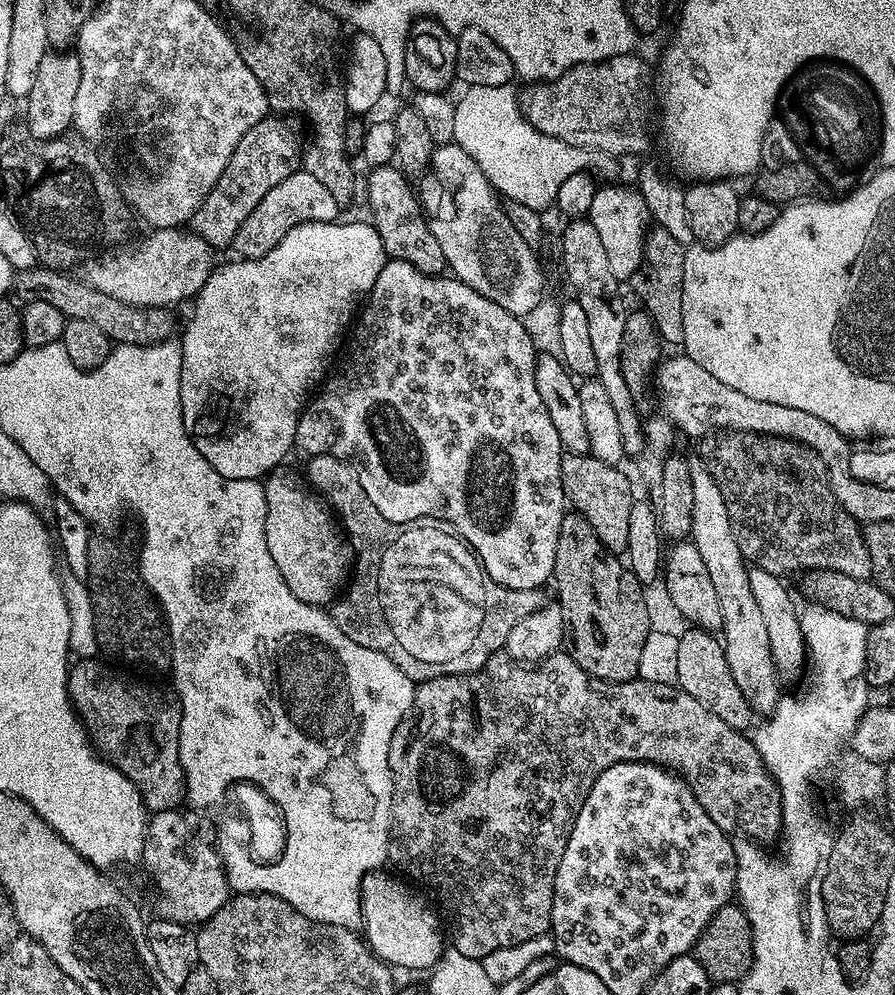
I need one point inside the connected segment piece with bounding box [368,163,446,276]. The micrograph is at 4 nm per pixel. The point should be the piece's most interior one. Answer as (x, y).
(407, 235)

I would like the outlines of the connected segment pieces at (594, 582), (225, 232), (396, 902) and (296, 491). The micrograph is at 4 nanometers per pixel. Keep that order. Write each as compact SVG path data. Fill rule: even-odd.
M565 511L562 530L556 532L556 537L558 546L554 554L552 575L556 592L560 595L558 603L564 612L566 640L569 645L572 643L570 654L576 659L578 666L586 670L588 676L611 684L637 679L642 646L645 645L650 631L642 585L631 569L622 563L621 557L608 551L608 547L600 541L598 534L594 534L590 522L586 522L586 518L582 518L576 511Z
M265 118L259 120L238 142L230 162L225 166L223 174L218 178L218 182L204 198L204 203L197 207L192 215L190 228L195 235L201 236L208 243L209 248L219 250L228 248L242 222L250 218L254 206L270 194L278 182L290 178L298 170L298 165L302 160L302 152L296 149L296 136L290 129L284 128L280 118Z
M384 870L370 872L360 884L363 939L372 952L389 966L431 969L446 951L446 932L441 917L411 883L395 880L386 873Z
M284 470L273 471L263 481L266 546L270 550L270 558L274 558L274 566L278 566L282 582L290 586L290 594L294 594L294 598L317 606L331 605L349 583L354 568L352 545L338 527L332 509L309 487L305 477L301 473L299 476L296 472L280 471Z

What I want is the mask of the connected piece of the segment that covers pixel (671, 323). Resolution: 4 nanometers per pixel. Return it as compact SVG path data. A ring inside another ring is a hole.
M656 226L647 233L644 241L644 257L640 268L630 279L640 295L643 311L650 317L661 341L665 345L683 345L682 334L682 270L686 259L685 245L678 242L666 230Z

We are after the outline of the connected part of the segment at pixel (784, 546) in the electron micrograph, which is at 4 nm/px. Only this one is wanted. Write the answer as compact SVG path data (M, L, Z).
M717 431L699 441L699 459L722 490L726 510L741 554L749 565L781 578L791 572L837 572L850 578L872 580L872 563L866 550L862 524L835 500L824 467L824 457L796 440L781 436L763 436L757 432Z

